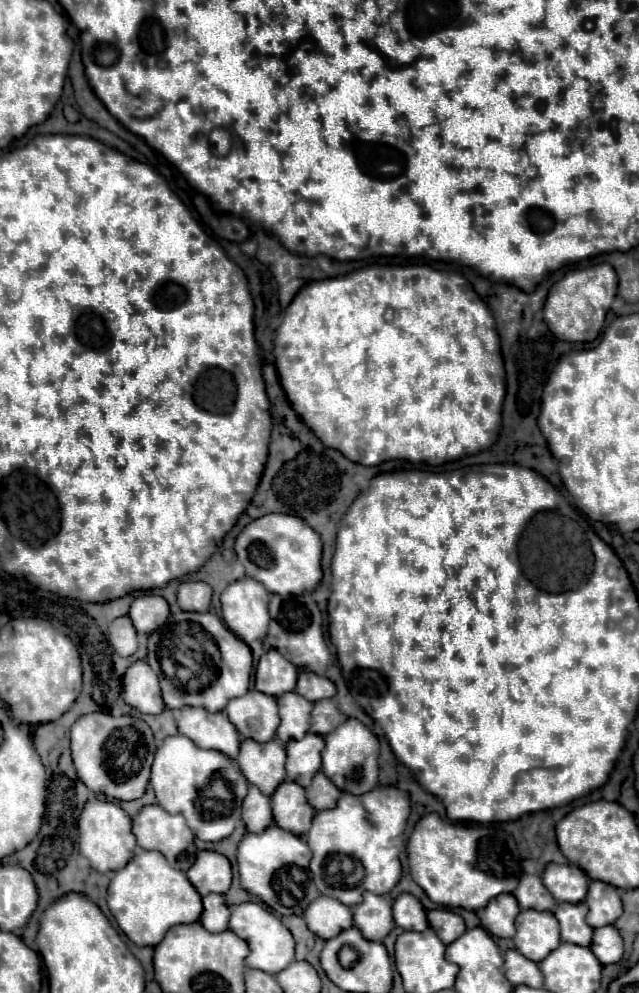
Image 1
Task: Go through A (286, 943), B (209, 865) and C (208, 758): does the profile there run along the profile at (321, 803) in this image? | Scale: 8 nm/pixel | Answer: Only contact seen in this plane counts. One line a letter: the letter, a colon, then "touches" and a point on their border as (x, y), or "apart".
A: apart
B: apart
C: apart

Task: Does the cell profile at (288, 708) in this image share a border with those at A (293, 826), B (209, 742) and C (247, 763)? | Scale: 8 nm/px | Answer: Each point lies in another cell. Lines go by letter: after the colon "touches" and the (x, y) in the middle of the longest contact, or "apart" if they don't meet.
A: apart
B: apart
C: touches (279, 740)

